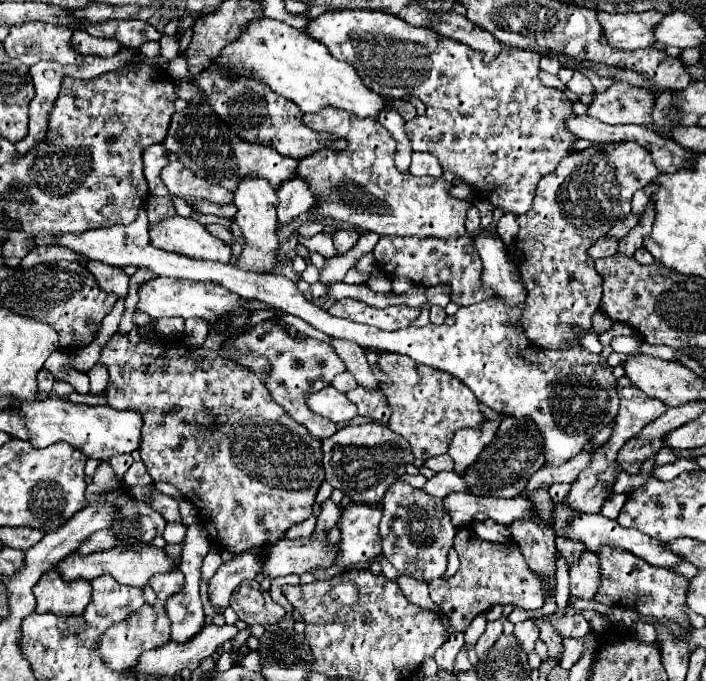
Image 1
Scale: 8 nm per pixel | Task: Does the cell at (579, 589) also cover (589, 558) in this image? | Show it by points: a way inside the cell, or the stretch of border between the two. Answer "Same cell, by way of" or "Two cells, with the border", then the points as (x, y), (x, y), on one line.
Same cell, by way of (585, 566)

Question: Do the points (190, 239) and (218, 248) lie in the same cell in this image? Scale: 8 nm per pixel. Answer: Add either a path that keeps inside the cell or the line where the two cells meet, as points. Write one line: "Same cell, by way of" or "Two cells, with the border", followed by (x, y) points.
Same cell, by way of (202, 252)

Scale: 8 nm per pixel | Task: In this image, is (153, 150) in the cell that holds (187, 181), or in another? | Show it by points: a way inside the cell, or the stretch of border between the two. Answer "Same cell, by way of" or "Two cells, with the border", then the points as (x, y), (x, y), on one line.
Two cells, with the border (168, 163), (161, 170), (160, 177), (164, 182), (165, 188), (167, 188), (167, 190), (170, 192), (170, 197)

